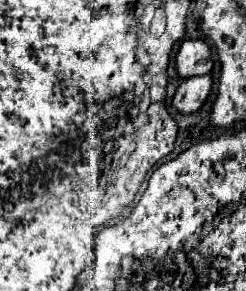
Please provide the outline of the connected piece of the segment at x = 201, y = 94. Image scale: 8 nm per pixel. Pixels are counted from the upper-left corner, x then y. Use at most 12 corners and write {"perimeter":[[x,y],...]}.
{"perimeter":[[208,74],[184,80],[172,98],[180,114],[196,112],[208,98]]}

